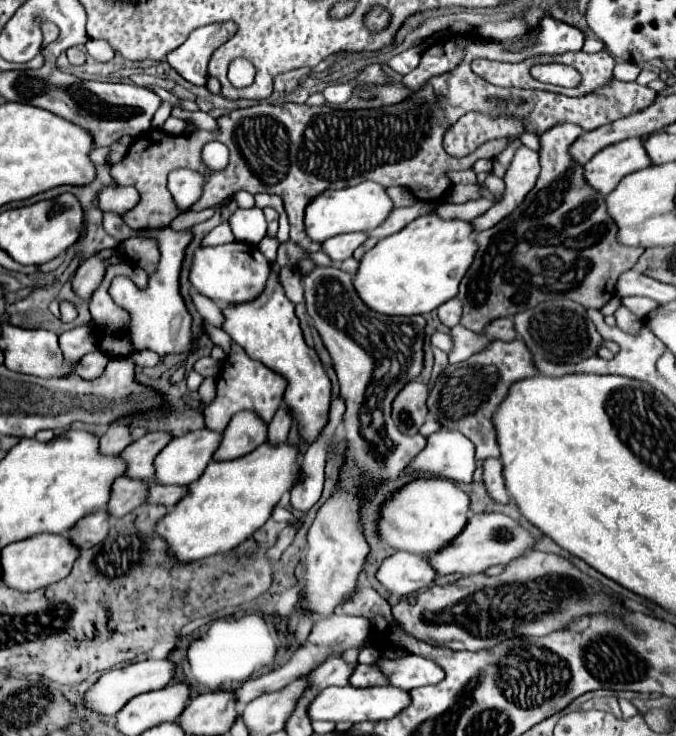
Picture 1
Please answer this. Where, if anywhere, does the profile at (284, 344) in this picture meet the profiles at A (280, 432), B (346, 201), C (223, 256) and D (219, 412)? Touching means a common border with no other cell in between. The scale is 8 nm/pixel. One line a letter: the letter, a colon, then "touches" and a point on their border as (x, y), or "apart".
A: touches (290, 411)
B: apart
C: touches (254, 297)
D: touches (265, 365)

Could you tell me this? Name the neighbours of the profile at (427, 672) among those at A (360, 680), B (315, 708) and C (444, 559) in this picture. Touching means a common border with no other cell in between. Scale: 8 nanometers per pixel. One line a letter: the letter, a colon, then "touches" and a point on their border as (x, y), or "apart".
A: touches (385, 674)
B: touches (399, 687)
C: apart

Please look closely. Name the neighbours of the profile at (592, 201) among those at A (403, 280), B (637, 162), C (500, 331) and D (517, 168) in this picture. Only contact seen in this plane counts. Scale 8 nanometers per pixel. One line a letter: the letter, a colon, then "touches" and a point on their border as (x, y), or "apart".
A: touches (470, 264)
B: touches (589, 183)
C: touches (495, 320)
D: touches (522, 201)

